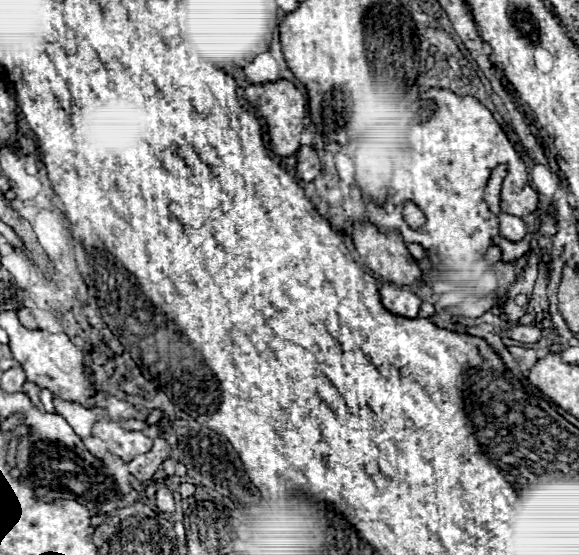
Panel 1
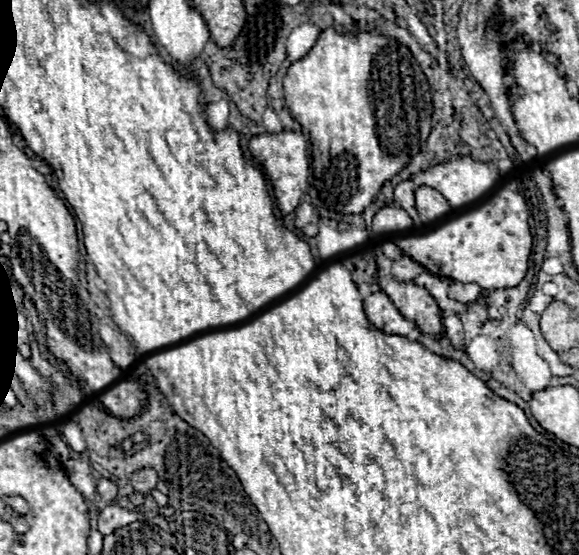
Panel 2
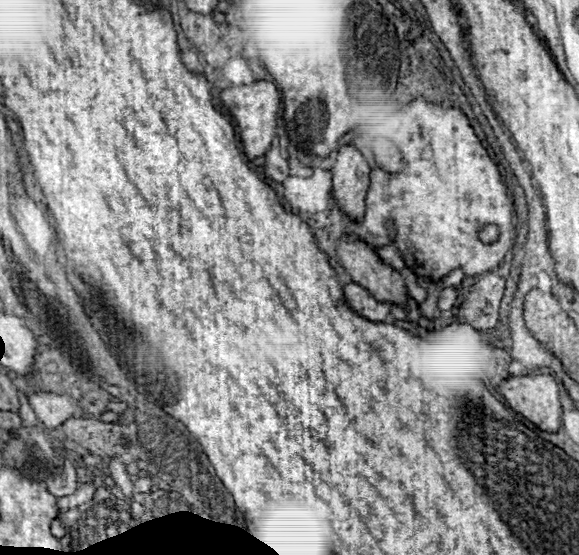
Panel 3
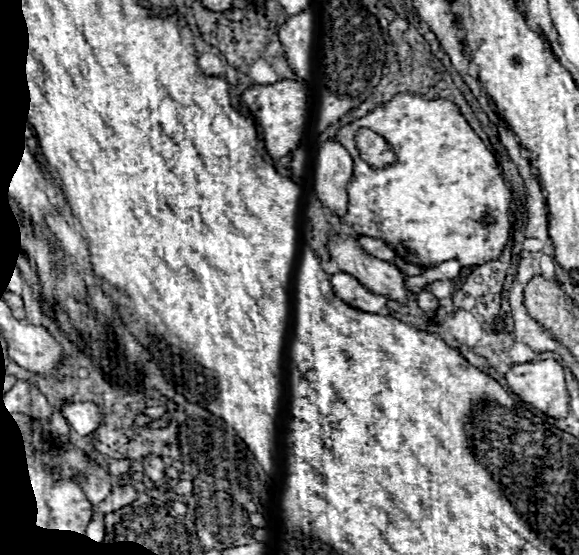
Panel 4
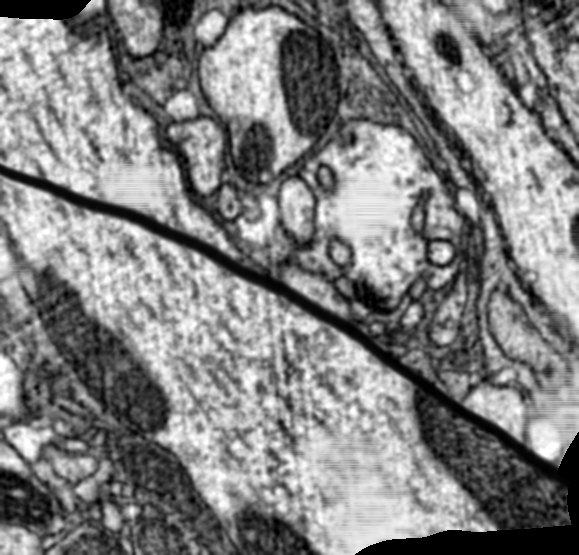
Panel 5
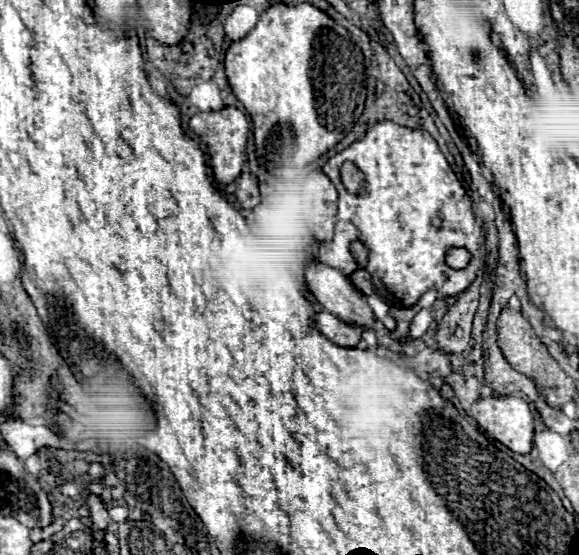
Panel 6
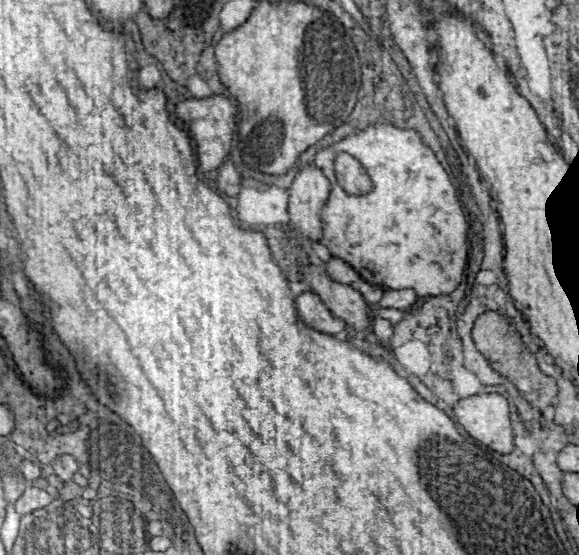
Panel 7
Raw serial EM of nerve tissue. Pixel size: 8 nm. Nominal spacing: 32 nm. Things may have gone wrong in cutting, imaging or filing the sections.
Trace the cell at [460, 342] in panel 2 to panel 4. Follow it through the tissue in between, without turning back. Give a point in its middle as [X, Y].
[428, 302]

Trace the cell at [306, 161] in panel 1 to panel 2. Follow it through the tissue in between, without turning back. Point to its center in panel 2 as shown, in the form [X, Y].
[307, 220]

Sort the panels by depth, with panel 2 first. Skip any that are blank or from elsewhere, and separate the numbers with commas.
2, 7, 4, 3, 6, 5, 1

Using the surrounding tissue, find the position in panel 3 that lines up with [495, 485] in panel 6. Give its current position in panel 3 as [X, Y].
[523, 460]

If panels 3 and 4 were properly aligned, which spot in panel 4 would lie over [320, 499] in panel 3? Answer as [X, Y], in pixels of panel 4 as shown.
[316, 492]

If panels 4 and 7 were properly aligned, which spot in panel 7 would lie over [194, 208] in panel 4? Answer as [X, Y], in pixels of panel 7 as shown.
[132, 216]

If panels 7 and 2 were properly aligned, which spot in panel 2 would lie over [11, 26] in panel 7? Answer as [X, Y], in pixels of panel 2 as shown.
[79, 64]

